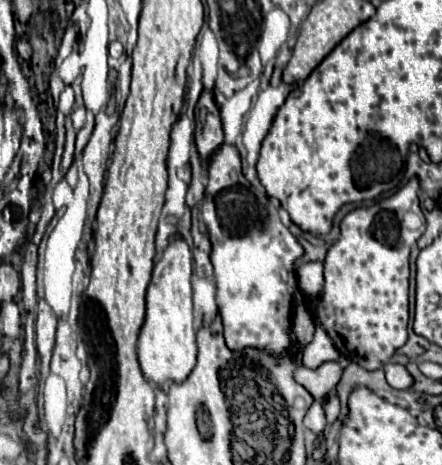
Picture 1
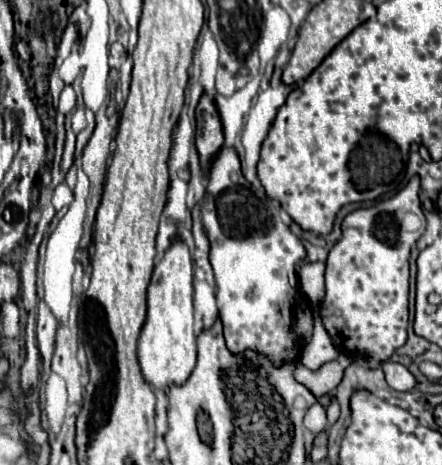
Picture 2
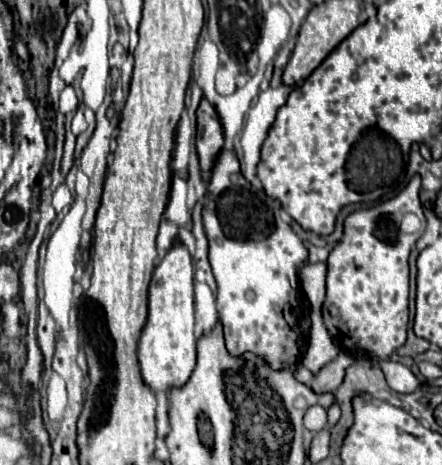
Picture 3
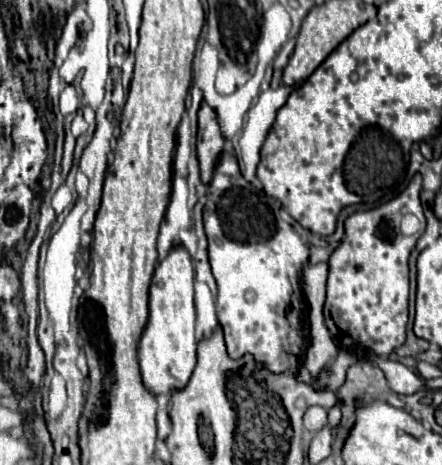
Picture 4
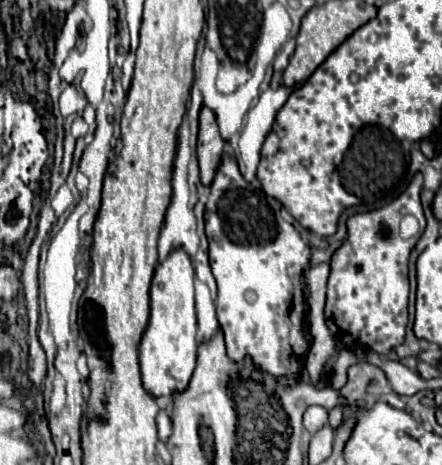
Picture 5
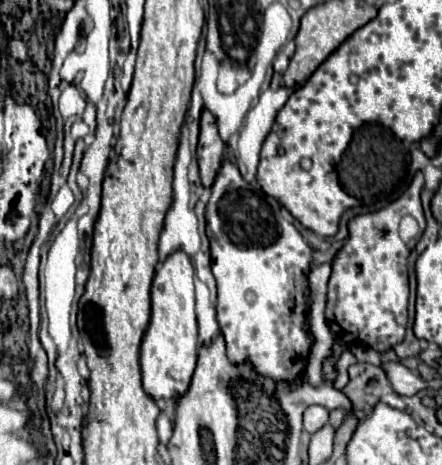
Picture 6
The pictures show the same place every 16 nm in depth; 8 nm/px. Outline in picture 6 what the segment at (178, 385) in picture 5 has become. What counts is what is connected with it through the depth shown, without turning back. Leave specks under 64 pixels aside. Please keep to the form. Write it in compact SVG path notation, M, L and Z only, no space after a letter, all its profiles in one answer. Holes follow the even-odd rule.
M184 250L172 252L152 280L150 324L140 344L140 368L144 390L154 398L174 400L190 386L198 358L198 328L194 312L194 268Z

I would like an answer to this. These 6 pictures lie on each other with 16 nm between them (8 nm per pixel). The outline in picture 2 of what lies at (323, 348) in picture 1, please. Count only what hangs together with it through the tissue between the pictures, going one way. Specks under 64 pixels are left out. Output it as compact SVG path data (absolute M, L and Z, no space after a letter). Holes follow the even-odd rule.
M314 310L314 336L312 340L304 346L304 352L302 352L302 364L310 370L318 370L322 364L330 362L330 360L336 360L340 354L340 350L332 344L328 332L322 328L320 324L320 318L318 318L318 312Z

